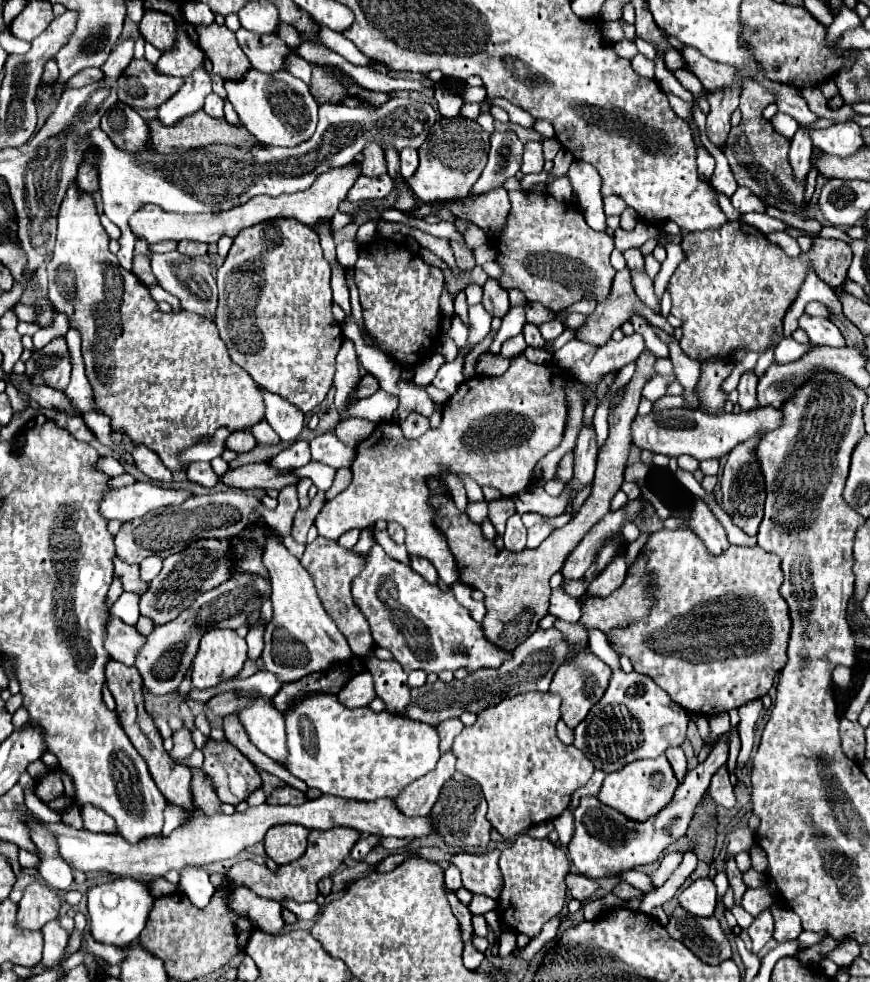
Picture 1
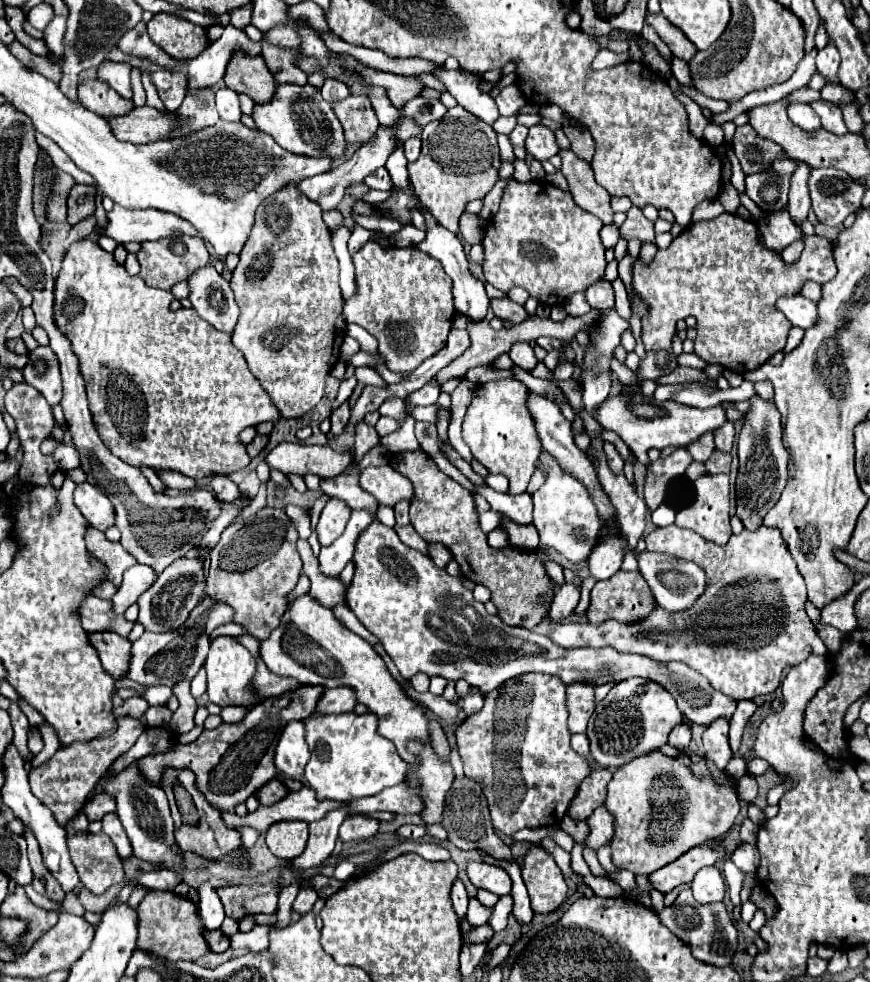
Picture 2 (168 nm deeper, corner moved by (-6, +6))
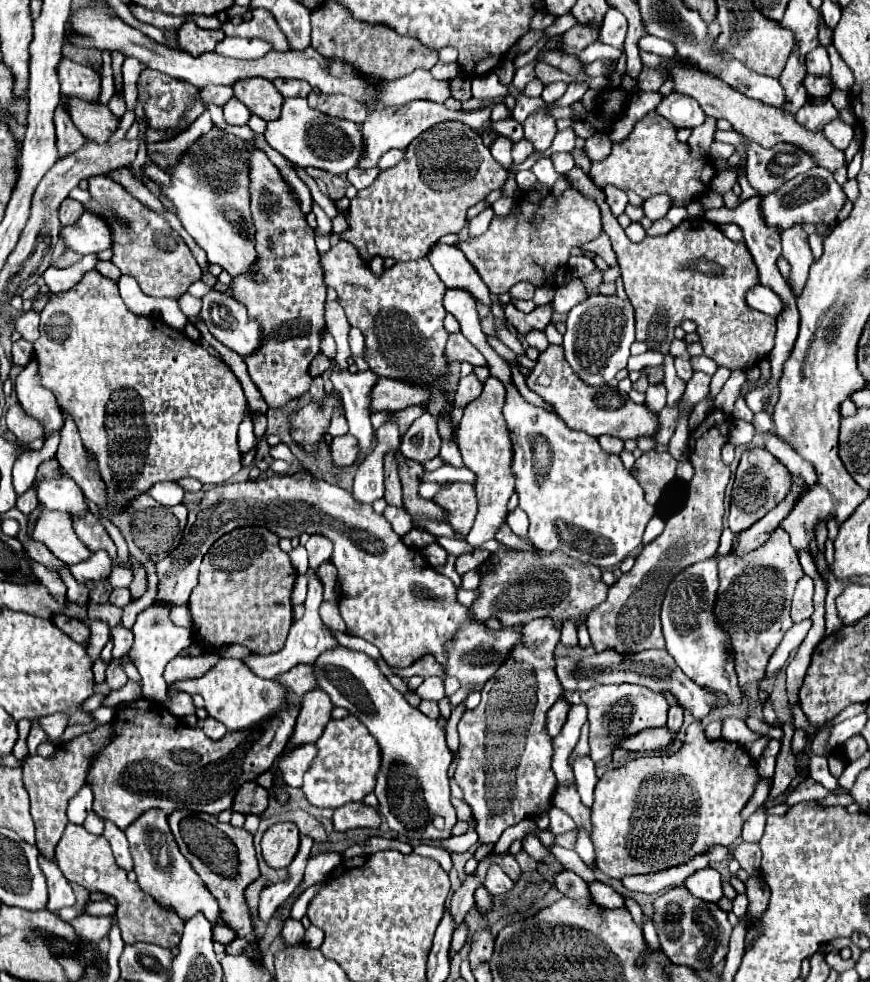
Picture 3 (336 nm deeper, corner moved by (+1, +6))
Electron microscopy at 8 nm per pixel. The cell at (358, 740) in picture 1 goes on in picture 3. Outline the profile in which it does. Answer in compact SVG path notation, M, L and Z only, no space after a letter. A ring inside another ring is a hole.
M357 716L329 720L315 746L317 756L303 778L305 798L313 806L339 808L343 804L363 800L369 792L373 792L373 784L377 782L377 772L381 768L381 748Z

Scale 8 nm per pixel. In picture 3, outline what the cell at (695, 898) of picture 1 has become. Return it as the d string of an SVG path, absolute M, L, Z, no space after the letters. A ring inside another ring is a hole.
M705 868L697 870L693 876L685 880L685 888L699 900L707 902L719 902L723 898L723 888L721 888L721 876L715 868Z

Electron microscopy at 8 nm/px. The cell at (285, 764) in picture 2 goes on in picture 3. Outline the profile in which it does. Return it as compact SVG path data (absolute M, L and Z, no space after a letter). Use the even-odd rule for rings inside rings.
M299 744L289 748L279 760L279 774L283 776L283 782L299 788L303 784L303 774L309 768L315 754L317 750L313 744Z

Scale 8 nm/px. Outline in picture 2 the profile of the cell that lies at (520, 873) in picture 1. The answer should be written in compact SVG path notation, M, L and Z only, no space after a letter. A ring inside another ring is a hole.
M540 844L530 848L524 858L526 862L522 868L522 878L530 894L532 910L538 914L554 912L566 900L568 892L560 868Z

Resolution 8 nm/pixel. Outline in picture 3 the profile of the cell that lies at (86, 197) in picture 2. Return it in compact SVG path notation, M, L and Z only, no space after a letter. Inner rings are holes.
M65 198L59 208L59 220L63 226L69 226L69 224L75 224L83 212L85 212L85 208L81 202L77 202L73 198Z

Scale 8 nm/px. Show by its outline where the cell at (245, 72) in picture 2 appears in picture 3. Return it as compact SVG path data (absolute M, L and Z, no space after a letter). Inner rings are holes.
M261 78L239 80L231 88L233 88L233 96L241 100L259 118L263 120L279 118L283 96L269 80L261 80Z

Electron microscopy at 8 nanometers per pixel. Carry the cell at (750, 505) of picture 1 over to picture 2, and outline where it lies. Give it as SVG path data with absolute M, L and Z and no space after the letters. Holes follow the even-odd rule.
M760 396L750 400L752 408L742 426L738 440L740 468L736 478L736 516L742 520L746 530L756 530L762 526L768 510L780 500L782 490L788 482L788 452L782 446L780 412L776 412L774 402L766 402Z

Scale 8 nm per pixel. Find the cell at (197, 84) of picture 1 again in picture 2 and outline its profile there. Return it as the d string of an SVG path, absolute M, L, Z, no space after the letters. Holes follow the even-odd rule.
M229 23L216 42L212 42L198 58L188 62L188 74L192 74L188 80L188 90L192 92L216 86L236 52L242 52L246 56L260 56L262 48L258 42L252 42L244 30L238 30Z

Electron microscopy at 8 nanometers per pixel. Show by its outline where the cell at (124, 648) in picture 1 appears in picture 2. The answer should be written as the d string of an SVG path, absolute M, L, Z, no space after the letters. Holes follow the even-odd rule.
M88 596L86 600L82 600L78 612L80 612L82 628L86 632L116 632L126 638L134 626L126 618L112 620L110 600L100 600L96 596Z

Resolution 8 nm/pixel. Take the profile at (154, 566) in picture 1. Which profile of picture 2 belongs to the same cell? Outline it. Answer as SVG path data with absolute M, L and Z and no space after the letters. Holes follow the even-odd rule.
M134 564L124 572L124 580L118 588L118 592L112 596L112 608L116 616L122 616L128 606L132 606L142 592L146 592L156 580L156 574L152 568L144 564Z

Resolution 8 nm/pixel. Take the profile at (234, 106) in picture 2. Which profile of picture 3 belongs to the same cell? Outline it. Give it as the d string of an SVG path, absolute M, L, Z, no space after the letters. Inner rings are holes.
M231 98L225 106L223 106L223 116L227 124L235 124L235 126L243 126L247 124L251 112L247 110L245 104L241 104L237 98Z

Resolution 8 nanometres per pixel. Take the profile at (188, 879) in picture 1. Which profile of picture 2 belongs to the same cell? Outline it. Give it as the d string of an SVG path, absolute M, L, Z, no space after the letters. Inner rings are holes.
M204 882L200 888L200 916L202 916L202 922L204 922L204 928L208 930L218 930L222 920L226 918L224 914L224 906L216 894L216 888L210 884L210 882Z

